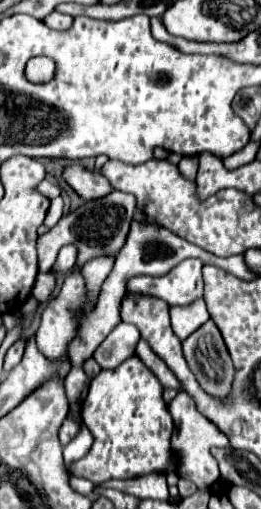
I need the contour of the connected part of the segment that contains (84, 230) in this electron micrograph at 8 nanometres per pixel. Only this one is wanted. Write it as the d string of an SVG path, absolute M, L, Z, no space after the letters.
M111 191L109 195L93 201L85 201L75 211L69 211L59 219L59 223L49 229L47 239L67 239L67 245L77 247L77 271L95 257L117 257L119 249L125 245L129 225L135 215L135 197L123 191Z

